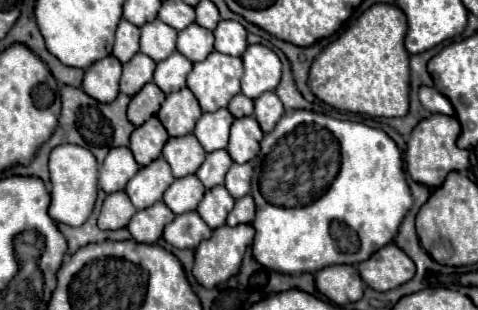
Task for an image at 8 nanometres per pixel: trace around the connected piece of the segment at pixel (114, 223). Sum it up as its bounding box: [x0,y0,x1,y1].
[98,192,136,230]

